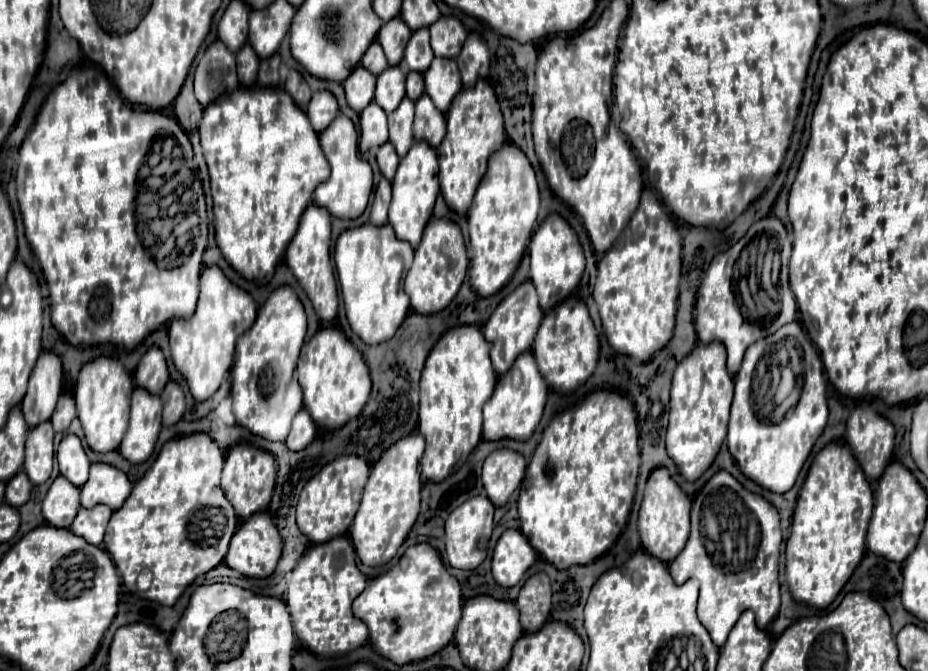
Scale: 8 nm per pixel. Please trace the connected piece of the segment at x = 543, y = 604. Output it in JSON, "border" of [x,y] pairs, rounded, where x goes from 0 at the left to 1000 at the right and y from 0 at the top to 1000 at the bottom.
{"border":[[[579,852],[559,879],[555,894],[561,912],[561,930],[566,942],[577,942],[592,921],[594,909],[594,870],[587,852]]]}

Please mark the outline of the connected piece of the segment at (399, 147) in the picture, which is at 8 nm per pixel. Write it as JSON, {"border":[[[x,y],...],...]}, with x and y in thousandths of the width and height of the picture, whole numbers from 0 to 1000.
{"border":[[[436,143],[434,152],[426,161],[426,170],[419,170],[419,209],[432,235],[445,215],[445,164],[447,155]]]}

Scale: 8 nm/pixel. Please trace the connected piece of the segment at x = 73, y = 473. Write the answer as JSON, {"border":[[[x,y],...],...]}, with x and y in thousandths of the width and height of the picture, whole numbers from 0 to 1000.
{"border":[[[72,647],[68,650],[64,668],[61,668],[61,689],[66,706],[77,715],[81,724],[89,724],[96,709],[96,683],[87,665],[85,650]]]}

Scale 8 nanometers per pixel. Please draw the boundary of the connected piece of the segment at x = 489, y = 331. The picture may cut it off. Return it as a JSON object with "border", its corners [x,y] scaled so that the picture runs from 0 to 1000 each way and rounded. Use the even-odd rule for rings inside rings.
{"border":[[[566,417],[564,423],[559,423],[546,444],[542,444],[538,450],[538,456],[531,462],[529,474],[525,477],[525,483],[520,483],[520,501],[529,510],[527,531],[529,531],[531,548],[538,560],[551,548],[553,537],[561,525],[572,522],[574,504],[577,504],[577,495],[579,495],[583,477],[585,477],[585,462],[581,462],[581,447],[577,438],[577,426],[572,426],[572,417]]]}

